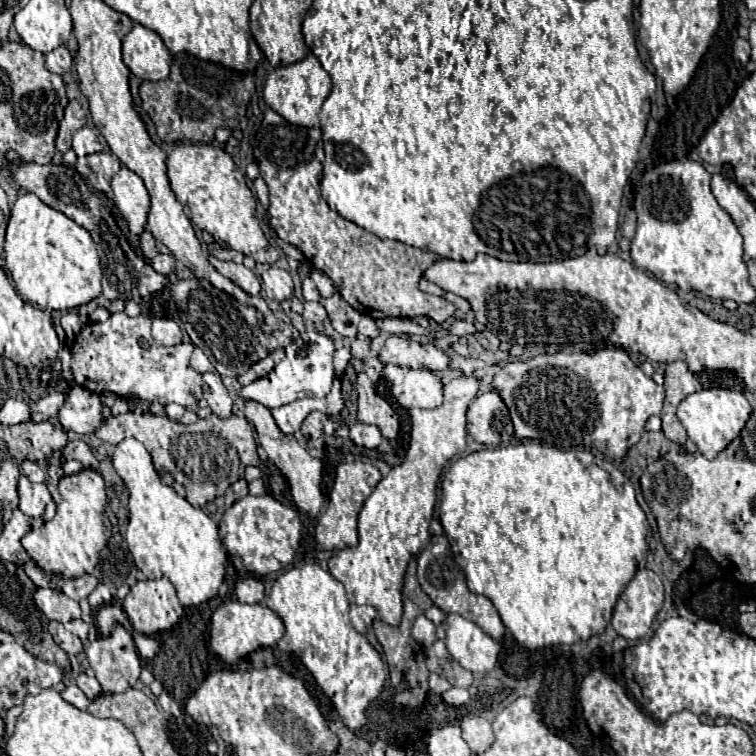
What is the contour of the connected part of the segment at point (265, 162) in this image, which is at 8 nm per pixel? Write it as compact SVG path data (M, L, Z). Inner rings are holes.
M274 110L264 112L262 126L258 130L258 144L254 148L254 158L260 168L260 176L268 184L270 190L270 226L276 230L276 234L294 246L298 246L304 256L324 274L328 274L342 294L342 298L356 308L358 312L364 312L370 318L414 318L414 316L426 316L434 322L444 322L448 316L456 312L456 306L448 302L446 298L440 296L430 296L418 288L418 282L422 274L442 256L434 252L424 252L412 246L406 246L402 242L394 240L382 240L364 228L344 220L338 212L330 210L326 200L320 196L320 178L322 178L322 160L324 160L324 150L322 150L322 132L316 128L302 128L286 122L280 114Z

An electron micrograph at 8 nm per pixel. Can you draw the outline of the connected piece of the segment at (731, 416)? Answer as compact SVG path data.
M708 388L686 396L678 406L678 418L688 432L688 438L698 446L698 450L708 458L716 458L744 428L752 414L752 406L748 404L744 392L740 390L722 390L722 388Z

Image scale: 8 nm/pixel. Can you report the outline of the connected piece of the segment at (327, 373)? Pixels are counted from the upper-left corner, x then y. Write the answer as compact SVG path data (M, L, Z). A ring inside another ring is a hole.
M304 332L300 338L292 340L286 346L286 358L274 366L274 370L250 382L248 386L242 386L238 390L238 396L242 400L254 400L258 404L264 404L266 408L280 408L284 404L290 404L300 398L324 398L334 382L334 344L326 334L320 332Z

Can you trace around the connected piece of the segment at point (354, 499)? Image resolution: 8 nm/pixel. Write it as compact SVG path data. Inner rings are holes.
M364 462L340 464L336 468L336 480L334 480L334 488L330 492L328 508L316 524L316 542L318 542L320 550L342 550L342 548L358 544L358 532L356 532L358 512L360 512L364 500L372 494L372 490L380 482L380 478L382 478L380 470L376 466L364 464Z

